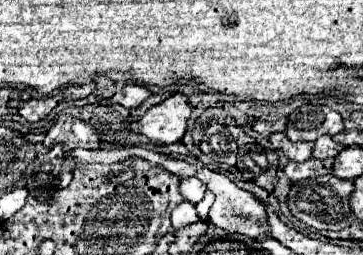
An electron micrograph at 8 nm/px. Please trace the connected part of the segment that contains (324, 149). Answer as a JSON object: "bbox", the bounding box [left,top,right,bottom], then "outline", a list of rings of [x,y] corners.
{"bbox":[313,135,343,159],"outline":[[[323,135],[315,141],[315,149],[313,149],[313,157],[315,159],[327,159],[327,157],[337,157],[343,151],[341,143],[335,143],[333,137]]]}

